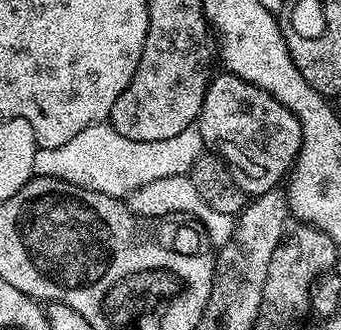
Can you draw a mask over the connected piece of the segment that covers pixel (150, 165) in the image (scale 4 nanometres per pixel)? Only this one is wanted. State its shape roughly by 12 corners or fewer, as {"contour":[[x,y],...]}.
{"contour":[[108,123],[37,148],[33,176],[126,199],[189,174],[197,135],[137,141]]}

